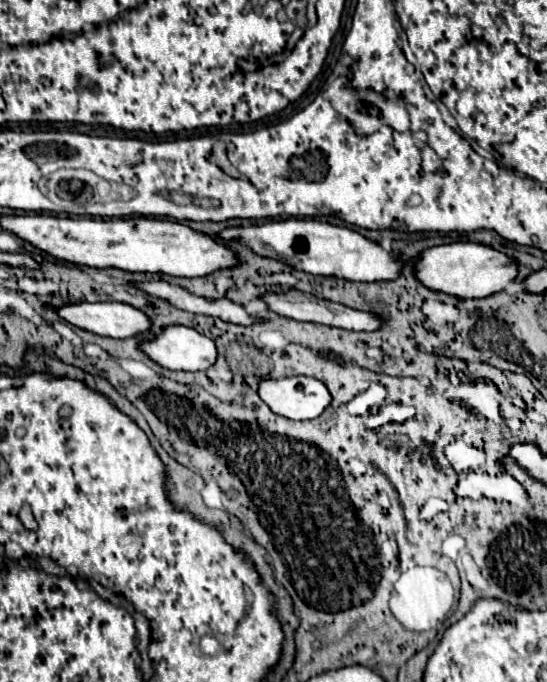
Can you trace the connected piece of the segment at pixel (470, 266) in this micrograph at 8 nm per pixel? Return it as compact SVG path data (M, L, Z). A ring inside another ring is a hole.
M454 242L434 246L422 254L422 262L416 270L418 280L438 292L446 292L458 298L486 298L494 292L504 290L518 276L518 262L490 246L476 242Z

